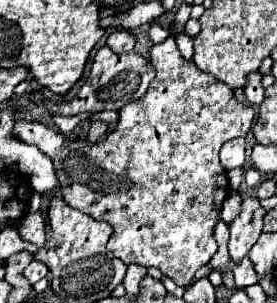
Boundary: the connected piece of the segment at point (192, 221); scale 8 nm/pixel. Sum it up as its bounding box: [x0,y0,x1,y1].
[16,36,256,286]

